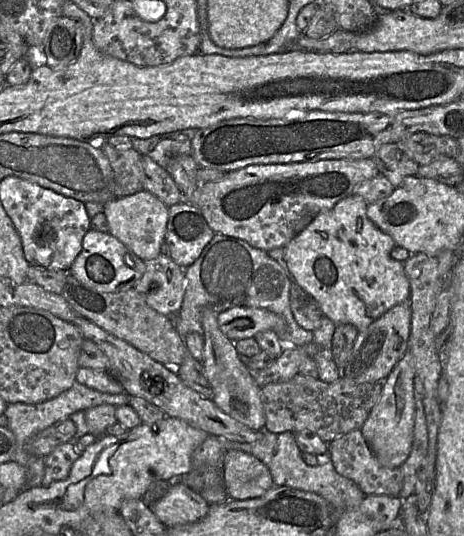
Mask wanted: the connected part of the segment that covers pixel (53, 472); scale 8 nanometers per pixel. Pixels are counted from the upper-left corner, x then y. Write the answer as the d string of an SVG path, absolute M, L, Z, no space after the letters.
M72 441L58 445L44 458L45 474L42 486L47 487L55 481L66 479L73 463L79 458L80 454Z

